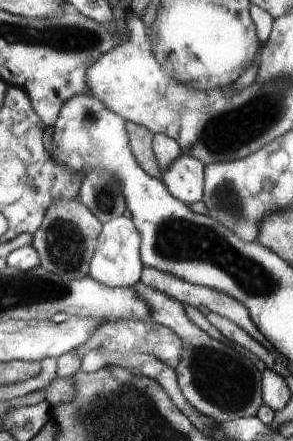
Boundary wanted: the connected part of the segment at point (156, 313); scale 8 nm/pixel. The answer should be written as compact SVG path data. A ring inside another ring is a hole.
M139 281L134 285L150 306L156 324L168 326L183 343L180 363L174 368L178 385L188 401L205 416L216 422L256 416L263 404L261 371L246 352L212 339L186 316L181 301L156 291Z

